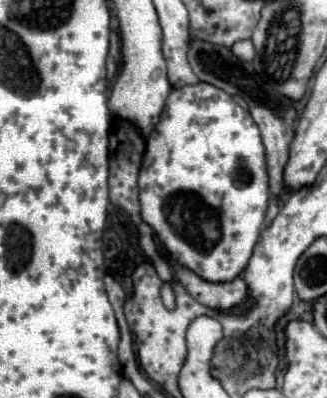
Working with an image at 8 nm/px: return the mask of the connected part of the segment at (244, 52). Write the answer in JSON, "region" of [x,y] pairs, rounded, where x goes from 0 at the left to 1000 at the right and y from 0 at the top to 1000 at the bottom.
{"region":[[[765,98],[716,108],[716,113],[709,113],[709,133],[716,133],[734,153],[771,153],[771,148],[777,148],[777,138],[783,138],[783,128],[777,128],[777,118],[771,118],[771,103],[765,103]]]}

